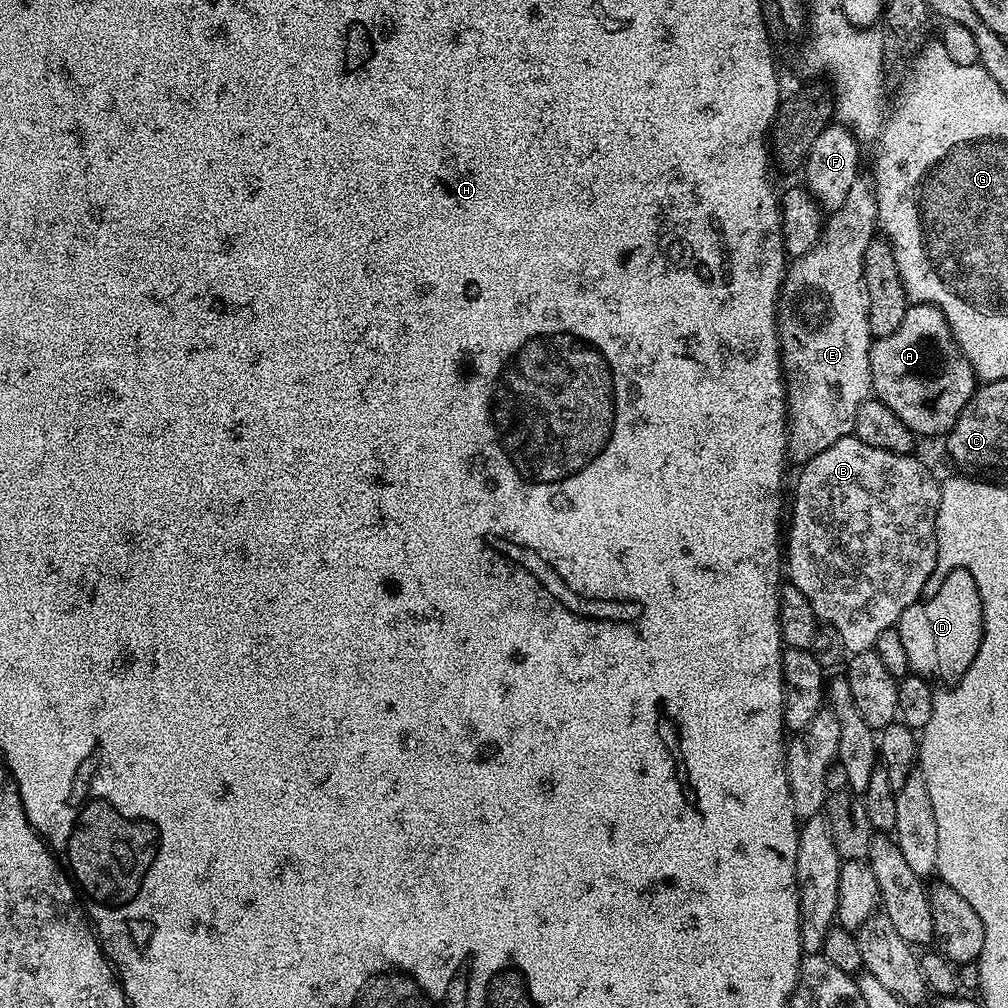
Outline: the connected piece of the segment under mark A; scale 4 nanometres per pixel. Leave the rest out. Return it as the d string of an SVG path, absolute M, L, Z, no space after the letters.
M913 303L898 330L873 343L870 370L875 399L890 406L890 410L894 410L920 438L947 437L954 422L958 422L958 414L962 414L978 387L976 369L957 346L942 310L932 304Z

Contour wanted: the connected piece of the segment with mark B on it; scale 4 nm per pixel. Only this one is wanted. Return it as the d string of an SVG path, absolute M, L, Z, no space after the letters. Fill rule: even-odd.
M853 434L846 438L838 438L838 442L834 442L834 446L830 446L827 450L822 450L822 454L814 454L814 458L803 461L800 472L800 477L796 480L796 501L792 504L792 525L787 525L786 528L786 576L791 584L798 586L798 590L802 590L802 594L806 594L806 598L810 598L810 606L814 606L814 614L825 625L828 624L836 631L836 636L840 639L840 644L845 648L845 653L851 654L853 652L870 652L875 649L878 642L878 636L882 634L887 628L895 628L900 623L902 614L914 603L917 603L925 595L924 588L929 587L928 579L930 574L934 574L934 566L938 562L938 538L936 537L936 515L938 514L938 502L940 501L940 480L937 477L932 477L932 472L920 460L915 460L915 455L909 454L903 456L902 454L894 454L890 450L878 450L878 446L870 446L866 441L859 436Z

